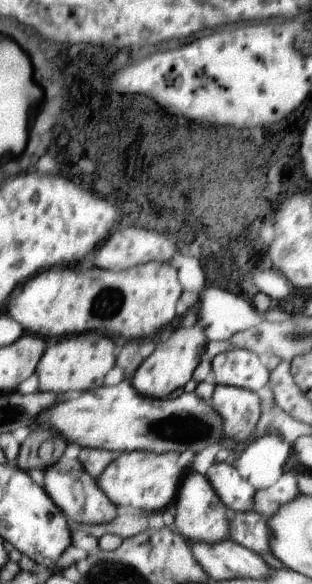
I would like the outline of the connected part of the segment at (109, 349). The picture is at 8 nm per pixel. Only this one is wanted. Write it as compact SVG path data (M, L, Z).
M81 333L77 337L61 339L49 345L36 372L39 379L38 391L69 393L101 387L105 384L105 375L117 364L117 357L113 353L115 353L113 341L97 333Z

